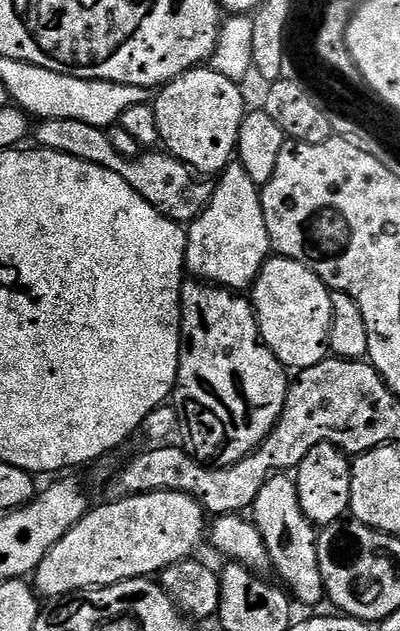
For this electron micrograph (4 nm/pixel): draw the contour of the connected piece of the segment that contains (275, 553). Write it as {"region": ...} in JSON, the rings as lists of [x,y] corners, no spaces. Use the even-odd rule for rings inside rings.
{"region":[[[275,474],[266,480],[266,488],[262,488],[262,492],[258,492],[258,500],[254,500],[250,518],[266,544],[272,570],[281,578],[279,581],[286,587],[287,593],[299,605],[300,602],[304,606],[316,606],[320,601],[323,603],[326,595],[322,572],[318,568],[318,530],[302,512],[295,481],[288,474]]]}

